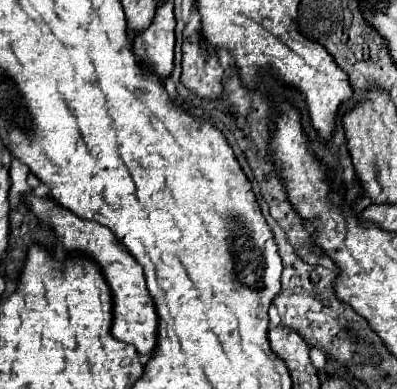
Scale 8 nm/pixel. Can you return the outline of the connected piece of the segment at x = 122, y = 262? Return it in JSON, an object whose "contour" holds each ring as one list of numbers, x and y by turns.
{"contour":[[26,194,26,196,22,196,22,200,30,206,30,210,42,222,46,222,54,228,54,232,62,238,62,246,66,252,86,252,86,256,94,258,94,262,100,264,102,274,114,296,112,336,122,342,134,344,140,354,150,358,150,354,154,354,154,346,156,346,158,314,156,314,154,300,150,298,150,292,146,288,142,266,136,262,136,258,116,240,114,234,110,234,110,230,106,226,100,226,90,220,82,220,82,218,74,216,70,210,64,210,60,204,56,204,54,200,48,200,48,198,38,198,34,194]]}

